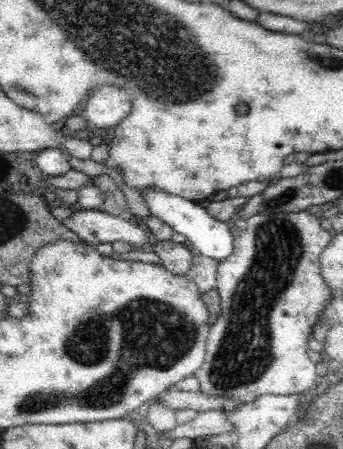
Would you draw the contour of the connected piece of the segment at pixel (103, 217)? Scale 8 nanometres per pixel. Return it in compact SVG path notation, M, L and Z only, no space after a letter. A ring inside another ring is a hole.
M75 207L71 217L62 222L90 246L125 241L137 249L147 240L146 232L140 229L137 221L121 219L103 209L88 210Z

